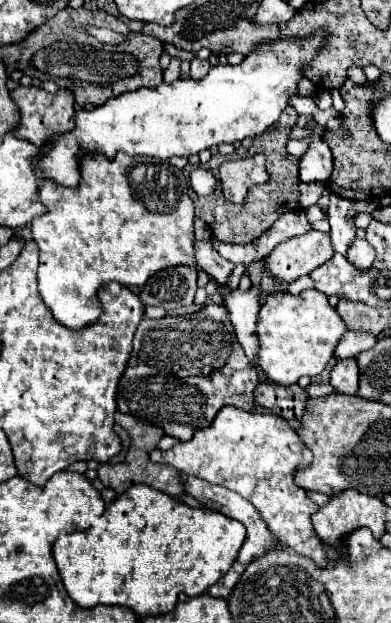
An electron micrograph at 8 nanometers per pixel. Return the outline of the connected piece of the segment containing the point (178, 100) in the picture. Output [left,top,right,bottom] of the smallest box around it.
[36,29,330,188]

